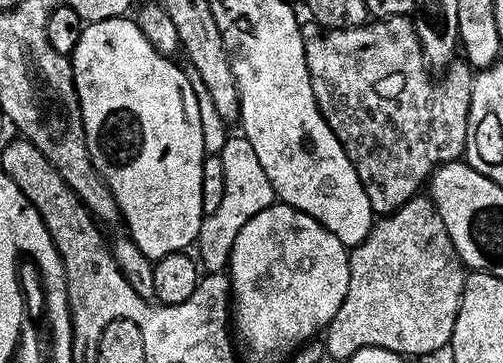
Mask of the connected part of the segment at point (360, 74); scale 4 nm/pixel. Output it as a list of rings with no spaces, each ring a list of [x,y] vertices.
[[[408,17],[380,19],[375,23],[362,25],[359,29],[330,29],[327,31],[318,24],[308,23],[303,26],[303,30],[304,46],[306,47],[306,63],[312,72],[314,95],[318,99],[318,107],[322,111],[324,118],[330,123],[334,135],[338,135],[342,147],[346,151],[346,155],[350,155],[350,163],[354,163],[354,167],[358,171],[358,179],[362,179],[362,187],[370,199],[373,214],[379,215],[381,218],[391,217],[392,214],[397,213],[402,206],[406,203],[410,203],[418,196],[421,190],[423,190],[420,188],[422,188],[423,185],[425,188],[425,186],[429,184],[430,178],[436,170],[441,169],[443,165],[455,165],[465,156],[468,148],[470,118],[474,113],[472,107],[473,70],[468,67],[463,67],[464,69],[459,69],[459,67],[453,68],[450,73],[452,78],[449,79],[448,86],[446,86],[445,89],[439,89],[439,87],[432,82],[434,73],[433,70],[429,69],[426,59],[424,58],[422,43],[416,34],[416,26]]]

